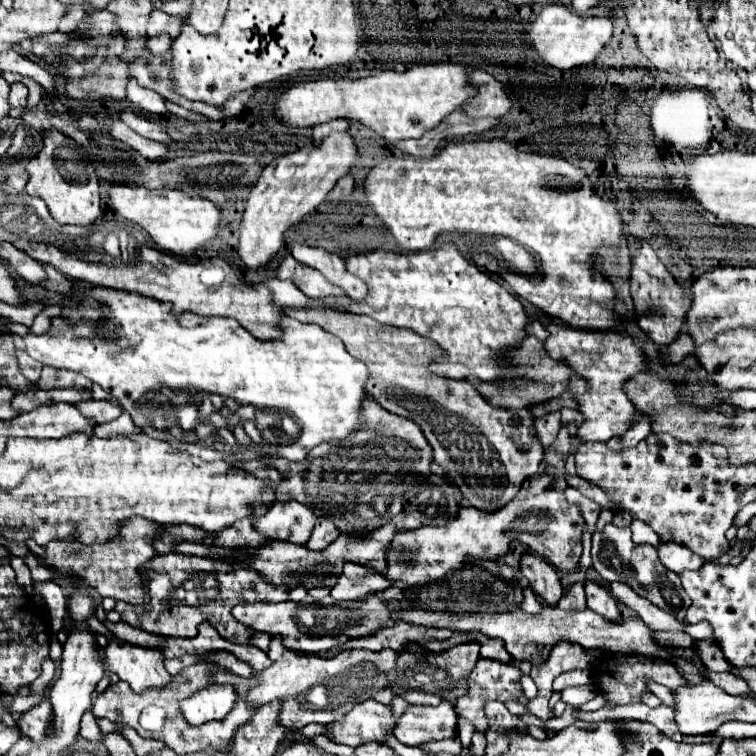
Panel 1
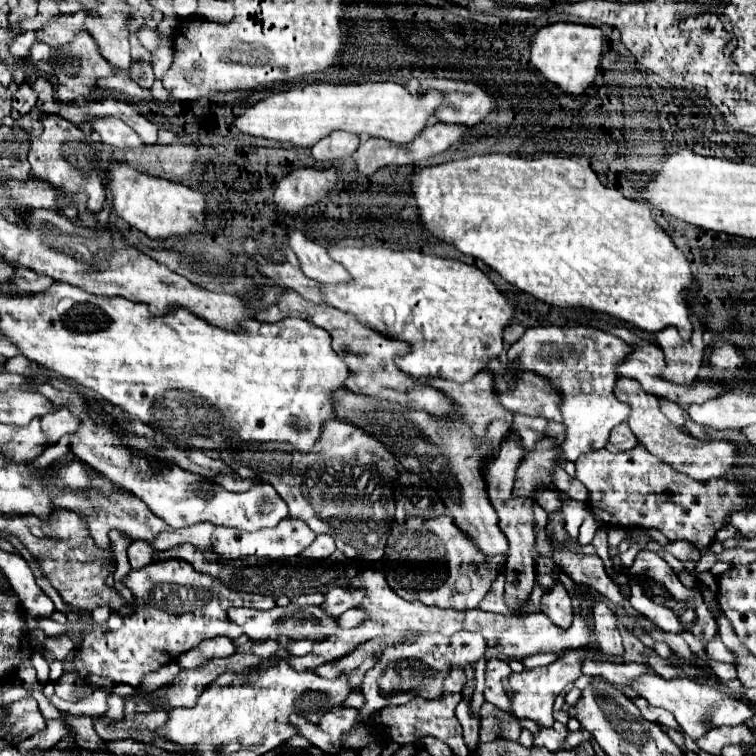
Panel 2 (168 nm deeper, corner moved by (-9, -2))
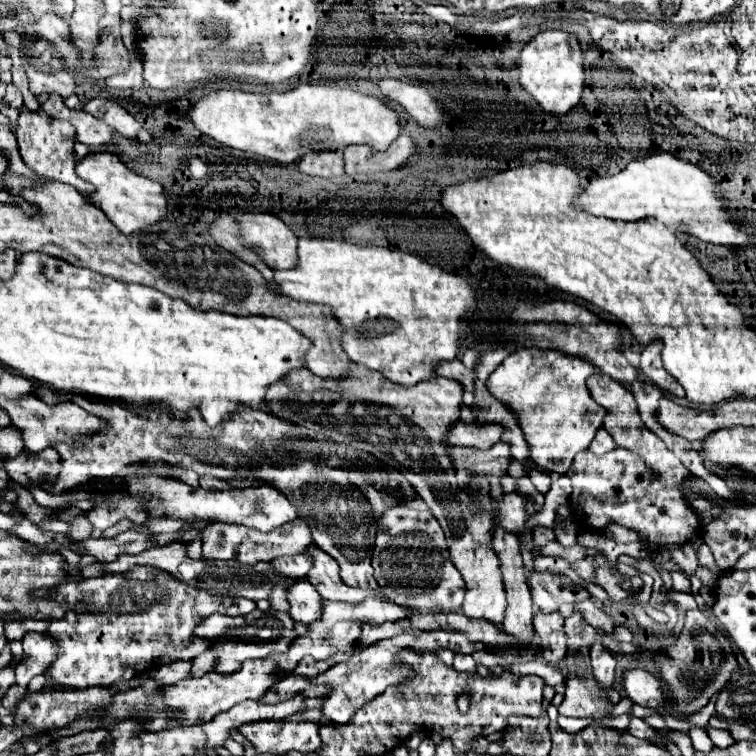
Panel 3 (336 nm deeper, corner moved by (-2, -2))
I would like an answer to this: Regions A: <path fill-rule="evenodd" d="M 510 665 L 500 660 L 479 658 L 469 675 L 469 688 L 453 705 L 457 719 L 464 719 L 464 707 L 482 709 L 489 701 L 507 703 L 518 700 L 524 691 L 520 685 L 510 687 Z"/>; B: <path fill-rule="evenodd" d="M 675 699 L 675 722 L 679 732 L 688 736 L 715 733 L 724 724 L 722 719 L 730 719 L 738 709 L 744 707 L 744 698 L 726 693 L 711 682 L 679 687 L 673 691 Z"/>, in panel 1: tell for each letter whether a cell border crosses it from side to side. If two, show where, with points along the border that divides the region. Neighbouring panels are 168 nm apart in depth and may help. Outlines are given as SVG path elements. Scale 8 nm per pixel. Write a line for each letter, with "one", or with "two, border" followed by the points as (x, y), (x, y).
A: one
B: one

